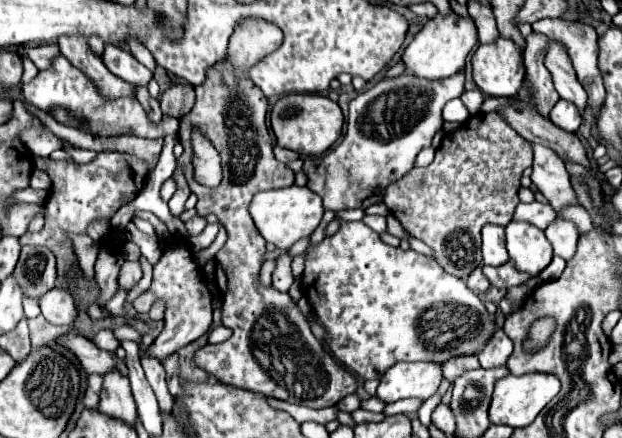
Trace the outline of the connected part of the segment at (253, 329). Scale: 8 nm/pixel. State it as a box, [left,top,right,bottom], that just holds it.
[176,19,358,409]

